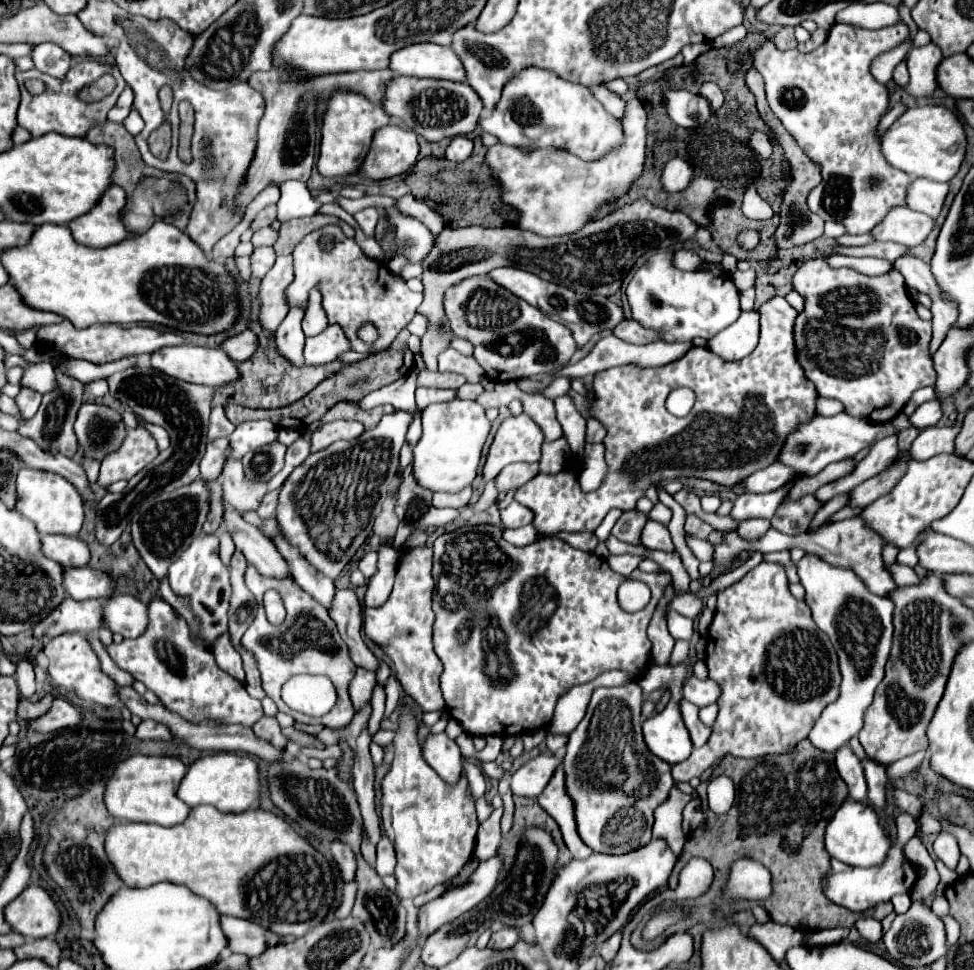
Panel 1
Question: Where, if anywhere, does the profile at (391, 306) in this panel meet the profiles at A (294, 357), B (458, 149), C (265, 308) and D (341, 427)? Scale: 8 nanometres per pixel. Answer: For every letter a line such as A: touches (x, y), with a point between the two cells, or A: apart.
A: touches (296, 307)
B: apart
C: touches (290, 283)
D: apart

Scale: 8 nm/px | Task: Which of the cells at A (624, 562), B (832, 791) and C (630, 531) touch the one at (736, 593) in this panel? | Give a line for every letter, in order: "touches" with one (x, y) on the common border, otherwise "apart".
A: apart
B: touches (760, 756)
C: apart

